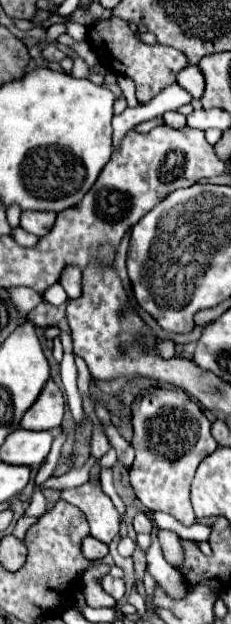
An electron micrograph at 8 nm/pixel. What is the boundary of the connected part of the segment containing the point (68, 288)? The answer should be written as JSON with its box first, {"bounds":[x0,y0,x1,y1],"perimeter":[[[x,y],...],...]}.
{"bounds":[59,268,81,298],"perimeter":[[[65,268],[59,282],[65,288],[65,292],[69,294],[69,298],[81,296],[81,272],[79,272],[79,268]]]}

